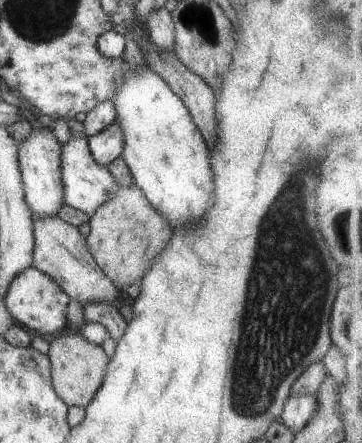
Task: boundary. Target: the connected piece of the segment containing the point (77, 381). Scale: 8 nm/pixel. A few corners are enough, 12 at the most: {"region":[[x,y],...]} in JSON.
{"region":[[64,330],[48,352],[56,394],[85,409],[109,358],[78,331]]}

